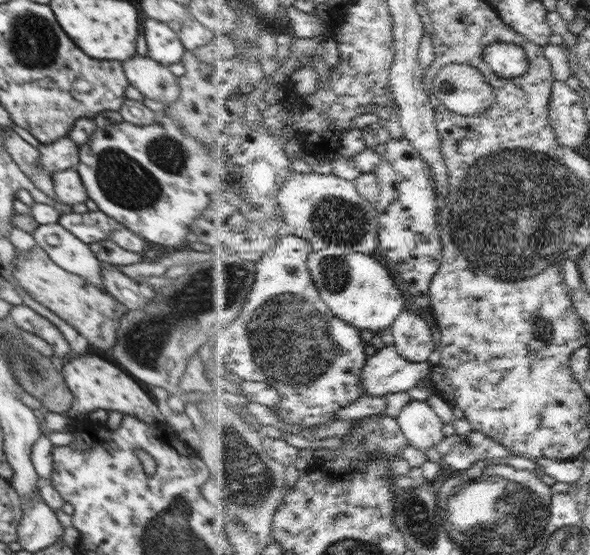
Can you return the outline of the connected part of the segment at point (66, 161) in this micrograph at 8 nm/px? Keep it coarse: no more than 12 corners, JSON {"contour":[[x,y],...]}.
{"contour":[[68,135],[41,144],[40,166],[53,172],[74,168],[80,148]]}

